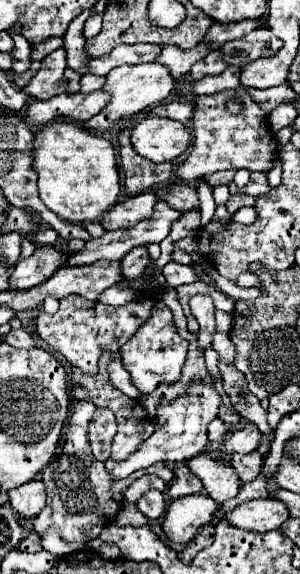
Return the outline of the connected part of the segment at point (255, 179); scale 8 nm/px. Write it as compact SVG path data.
M253 172L251 180L245 188L237 188L237 186L231 184L229 190L231 190L231 194L241 192L241 194L249 194L249 196L261 196L261 194L267 194L271 190L271 186L269 186L269 180L267 180L267 172Z

